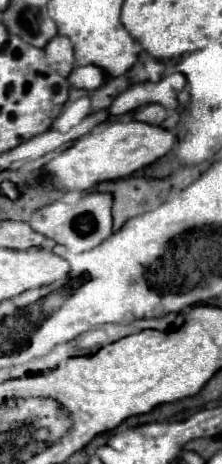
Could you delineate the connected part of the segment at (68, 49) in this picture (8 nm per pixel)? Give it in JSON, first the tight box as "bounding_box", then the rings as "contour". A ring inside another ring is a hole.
{"bounding_box":[44,36,74,76],"contour":[[[56,36],[52,38],[52,42],[48,42],[48,46],[44,48],[46,52],[46,60],[52,66],[52,70],[56,70],[62,76],[68,76],[74,70],[74,46],[66,36]]]}

